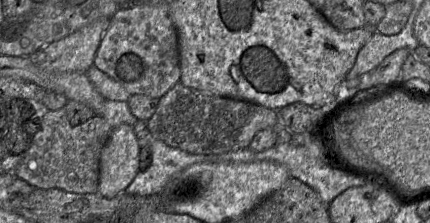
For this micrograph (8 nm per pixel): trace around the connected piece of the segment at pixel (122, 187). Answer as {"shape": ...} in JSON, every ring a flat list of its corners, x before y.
{"shape":[[122,124,110,132,101,153,97,193,107,198,125,193,140,170,140,149,132,125]]}

